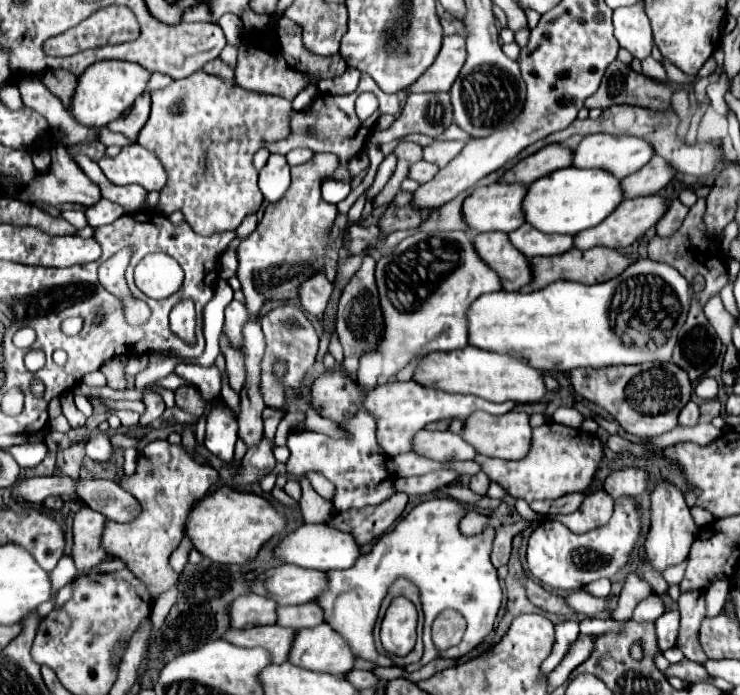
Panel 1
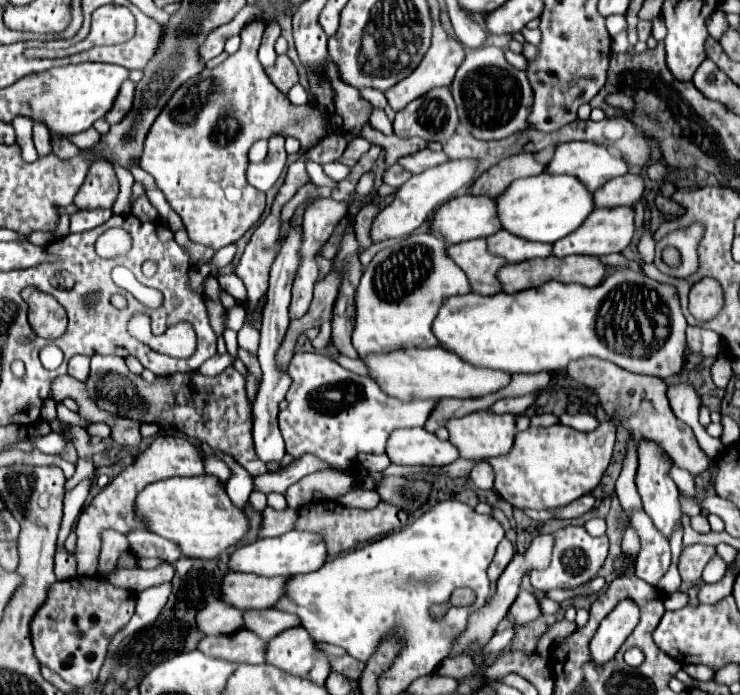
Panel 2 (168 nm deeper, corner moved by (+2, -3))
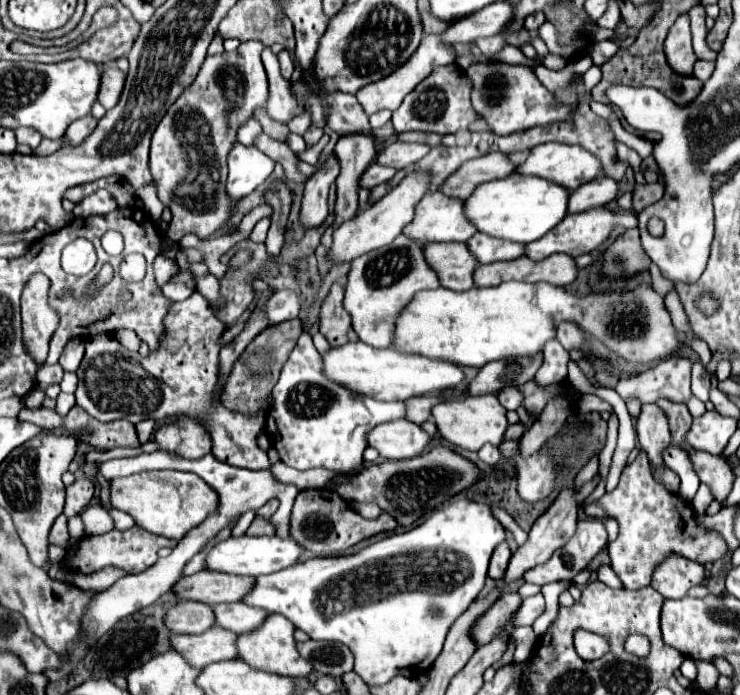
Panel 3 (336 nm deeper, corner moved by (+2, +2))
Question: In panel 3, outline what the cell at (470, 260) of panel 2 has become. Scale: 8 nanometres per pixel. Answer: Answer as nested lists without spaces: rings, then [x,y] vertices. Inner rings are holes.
[[[427,243],[425,247],[427,263],[439,271],[443,287],[453,291],[467,291],[475,287],[473,273],[479,261],[465,243]]]

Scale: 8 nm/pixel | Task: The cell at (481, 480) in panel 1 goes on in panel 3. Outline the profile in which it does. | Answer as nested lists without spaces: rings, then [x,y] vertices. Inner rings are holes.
[[[491,445],[481,447],[477,455],[479,455],[479,461],[489,465],[489,467],[495,467],[499,463],[499,449],[497,447],[491,447]]]

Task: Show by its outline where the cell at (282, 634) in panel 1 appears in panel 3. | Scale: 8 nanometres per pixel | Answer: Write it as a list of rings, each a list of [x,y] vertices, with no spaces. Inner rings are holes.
[[[211,627],[201,635],[175,635],[175,651],[185,655],[193,667],[207,667],[209,663],[237,659],[237,637],[223,627]]]

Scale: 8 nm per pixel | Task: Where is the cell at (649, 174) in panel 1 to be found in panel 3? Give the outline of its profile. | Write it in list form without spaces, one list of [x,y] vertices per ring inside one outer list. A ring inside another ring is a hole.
[[[599,175],[591,183],[583,183],[583,187],[571,191],[569,213],[579,213],[583,209],[607,205],[617,197],[619,197],[619,183],[611,177]]]

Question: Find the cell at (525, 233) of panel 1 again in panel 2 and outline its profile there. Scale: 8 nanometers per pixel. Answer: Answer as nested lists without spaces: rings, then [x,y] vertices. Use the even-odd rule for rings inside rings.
[[[499,230],[487,236],[487,248],[491,248],[491,254],[503,256],[503,260],[507,262],[523,262],[531,258],[551,256],[551,244],[529,242],[529,240],[509,234],[507,230]]]

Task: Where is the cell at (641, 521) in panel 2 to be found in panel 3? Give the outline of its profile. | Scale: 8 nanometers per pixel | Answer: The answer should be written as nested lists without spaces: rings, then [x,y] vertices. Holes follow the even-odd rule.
[[[667,555],[653,571],[651,587],[657,589],[665,599],[683,599],[693,585],[699,585],[705,571],[699,563],[689,561],[681,555]]]

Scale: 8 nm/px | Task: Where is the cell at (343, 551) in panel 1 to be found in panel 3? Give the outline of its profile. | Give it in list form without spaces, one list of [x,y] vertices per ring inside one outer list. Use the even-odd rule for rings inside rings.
[[[231,537],[223,543],[219,543],[219,547],[213,547],[211,555],[207,555],[207,569],[215,569],[215,571],[223,571],[223,573],[235,573],[235,575],[267,575],[267,573],[275,573],[281,569],[287,569],[291,565],[295,565],[299,561],[303,553],[303,547],[293,539],[293,537]]]

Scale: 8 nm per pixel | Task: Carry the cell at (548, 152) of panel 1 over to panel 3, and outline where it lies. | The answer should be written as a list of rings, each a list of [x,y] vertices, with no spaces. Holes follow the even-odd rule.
[[[487,153],[483,157],[471,159],[461,165],[459,171],[455,171],[441,187],[441,193],[457,199],[467,199],[477,185],[493,181],[493,179],[503,179],[513,175],[517,165],[509,161],[505,153]]]

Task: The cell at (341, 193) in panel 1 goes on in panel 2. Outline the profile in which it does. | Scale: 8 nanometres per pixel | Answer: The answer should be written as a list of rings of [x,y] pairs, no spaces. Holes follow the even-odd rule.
[[[307,160],[307,174],[309,174],[311,182],[317,184],[317,186],[331,186],[331,188],[337,186],[337,182],[335,182],[335,180],[329,180],[329,178],[323,174],[321,166],[315,164],[313,160]]]

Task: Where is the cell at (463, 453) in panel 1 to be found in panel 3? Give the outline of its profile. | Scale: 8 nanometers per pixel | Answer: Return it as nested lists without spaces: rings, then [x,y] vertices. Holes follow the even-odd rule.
[[[407,419],[381,423],[367,437],[383,459],[411,459],[425,451],[431,437],[415,423]]]

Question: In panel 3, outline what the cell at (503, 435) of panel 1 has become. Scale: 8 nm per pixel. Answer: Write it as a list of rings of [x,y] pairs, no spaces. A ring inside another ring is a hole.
[[[481,395],[479,399],[455,399],[447,403],[439,403],[433,407],[433,419],[437,423],[439,435],[449,443],[465,449],[465,451],[479,451],[485,443],[499,445],[507,431],[507,417],[505,409],[499,405],[497,395]]]

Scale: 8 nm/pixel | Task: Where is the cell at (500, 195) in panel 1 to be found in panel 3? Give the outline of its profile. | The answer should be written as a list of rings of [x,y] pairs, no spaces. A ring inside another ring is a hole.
[[[429,193],[419,201],[415,219],[403,229],[411,239],[431,241],[469,241],[477,227],[465,217],[465,201],[441,193]]]

